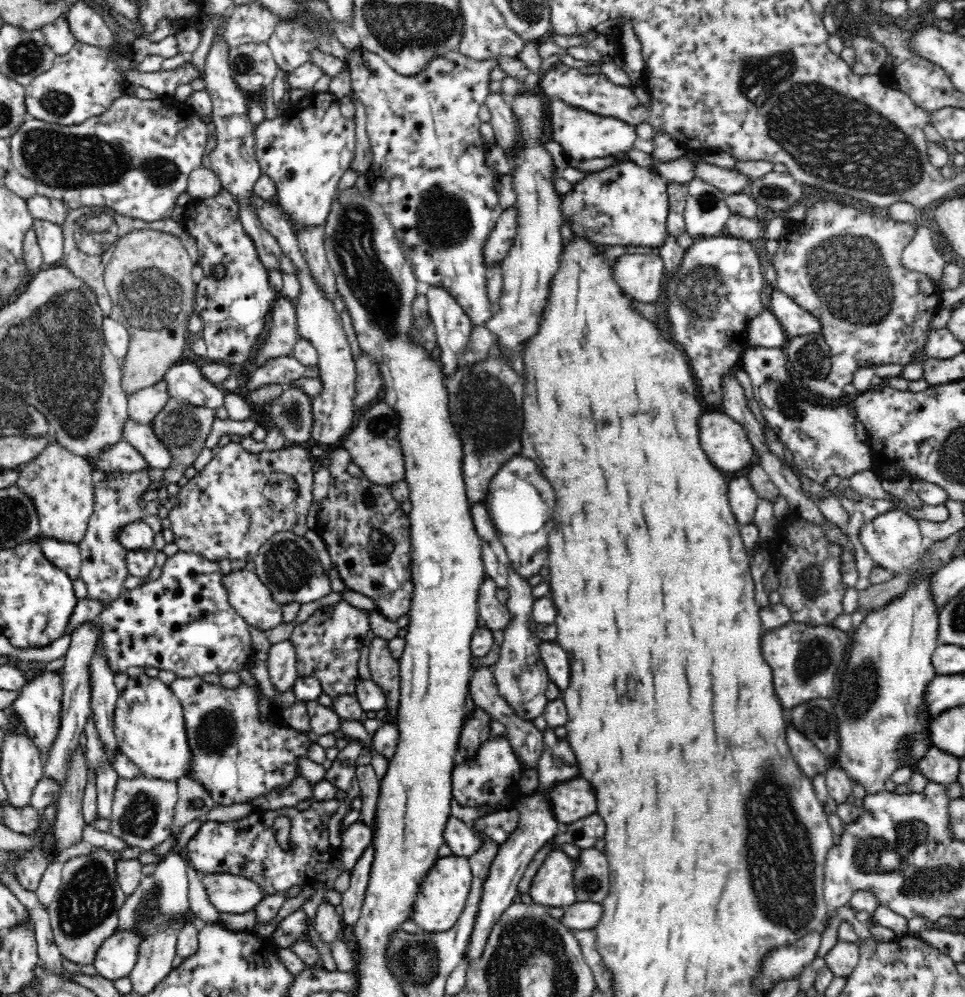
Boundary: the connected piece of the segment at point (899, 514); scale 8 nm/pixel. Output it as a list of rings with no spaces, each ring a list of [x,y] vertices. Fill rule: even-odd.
[[[890,510],[880,514],[862,526],[858,536],[860,545],[864,546],[864,551],[870,555],[875,565],[891,570],[894,576],[915,568],[929,545],[926,538],[920,534],[917,520],[912,519],[902,510]]]

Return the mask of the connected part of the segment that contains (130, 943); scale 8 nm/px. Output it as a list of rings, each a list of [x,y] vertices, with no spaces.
[[[117,927],[96,952],[93,965],[97,975],[110,981],[128,977],[137,966],[140,942],[136,929]]]

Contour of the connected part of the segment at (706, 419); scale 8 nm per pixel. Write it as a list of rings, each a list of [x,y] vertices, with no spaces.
[[[724,411],[705,413],[700,418],[700,442],[708,459],[727,475],[751,464],[754,447],[744,425]]]

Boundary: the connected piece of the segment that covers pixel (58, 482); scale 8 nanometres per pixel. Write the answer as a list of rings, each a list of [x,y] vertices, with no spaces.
[[[54,440],[36,458],[20,465],[18,476],[16,486],[34,501],[40,532],[50,539],[80,543],[86,535],[95,504],[94,490],[97,478],[88,460],[66,450]]]

